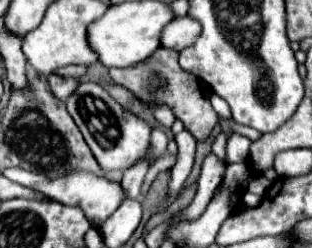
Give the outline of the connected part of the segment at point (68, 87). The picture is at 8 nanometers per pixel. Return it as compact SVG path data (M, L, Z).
M51 74L47 78L47 82L49 82L49 90L61 100L67 100L69 94L73 94L73 90L79 86L79 82L75 78L65 78L59 74Z

